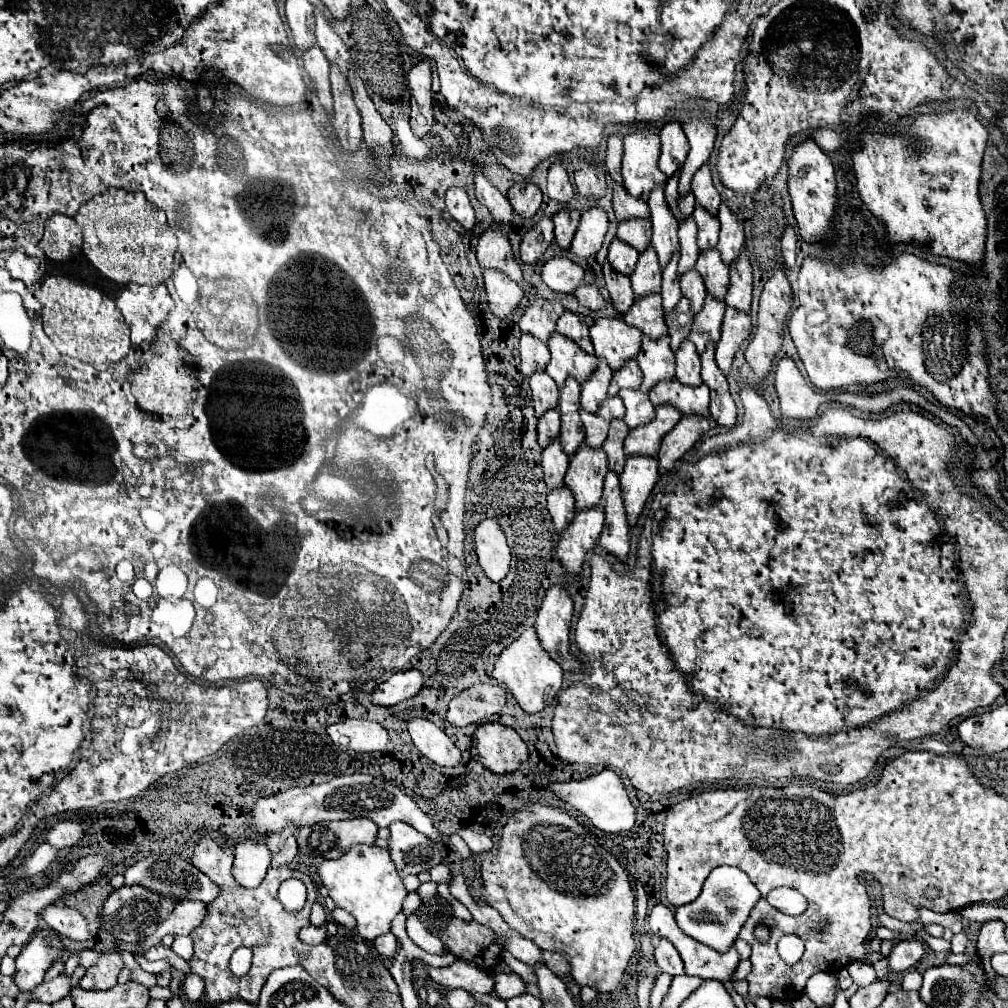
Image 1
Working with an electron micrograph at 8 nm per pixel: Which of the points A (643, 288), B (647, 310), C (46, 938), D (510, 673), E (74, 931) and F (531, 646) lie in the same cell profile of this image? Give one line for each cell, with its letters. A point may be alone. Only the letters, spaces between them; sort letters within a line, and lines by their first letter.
A
B
C
D F
E

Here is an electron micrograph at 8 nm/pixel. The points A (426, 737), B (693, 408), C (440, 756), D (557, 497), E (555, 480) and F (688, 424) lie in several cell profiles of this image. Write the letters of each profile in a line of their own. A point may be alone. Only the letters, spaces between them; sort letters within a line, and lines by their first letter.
A C
B
D
E
F

